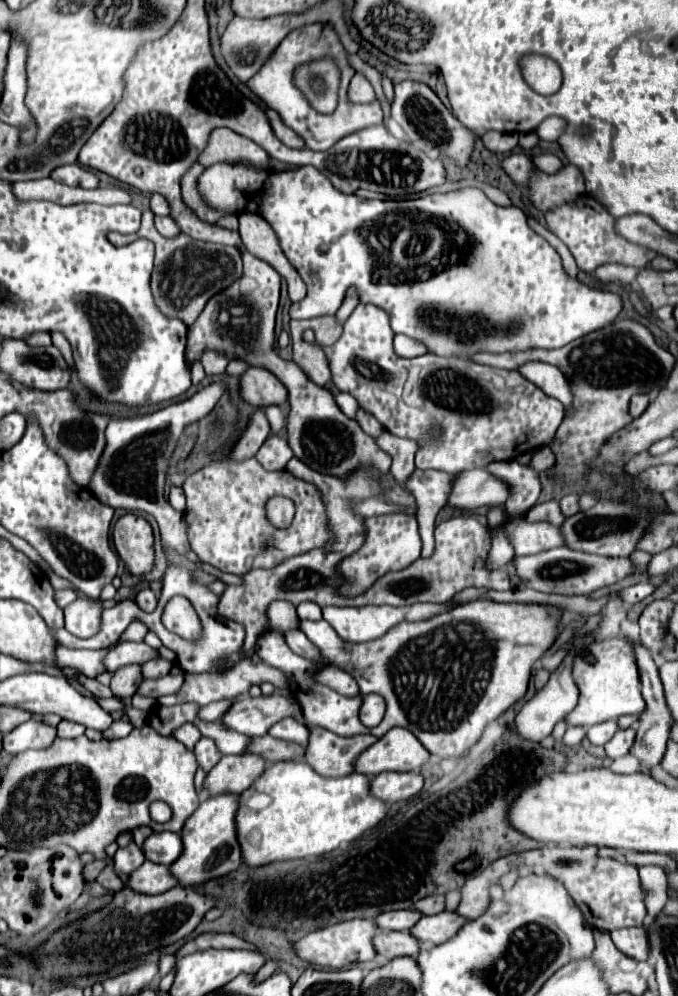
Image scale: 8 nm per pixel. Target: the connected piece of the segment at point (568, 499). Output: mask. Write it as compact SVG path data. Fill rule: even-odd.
M576 494L564 496L558 504L560 504L560 510L562 510L564 516L572 516L572 514L578 512L578 496Z

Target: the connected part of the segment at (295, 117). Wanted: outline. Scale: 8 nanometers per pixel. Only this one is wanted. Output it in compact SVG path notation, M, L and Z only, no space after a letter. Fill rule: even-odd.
M314 22L314 24L306 24L300 26L296 30L292 30L276 48L276 52L272 52L272 56L264 62L264 66L246 82L246 86L272 110L276 110L282 118L282 122L298 132L298 136L306 142L308 150L328 150L332 148L340 138L364 130L368 126L374 124L382 124L382 106L380 100L374 100L370 104L354 104L348 100L348 84L354 76L354 68L348 62L348 52L342 46L334 26L330 22ZM314 56L336 56L336 60L340 60L340 70L342 70L342 82L340 82L340 100L338 100L338 108L332 114L320 114L316 110L310 108L310 104L304 100L304 96L300 96L300 92L296 92L294 84L292 84L292 68L296 68L296 64L310 60Z

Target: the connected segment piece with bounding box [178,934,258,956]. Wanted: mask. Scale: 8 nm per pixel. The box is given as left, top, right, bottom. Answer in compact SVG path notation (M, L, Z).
M200 934L182 946L178 950L178 956L186 956L186 954L192 954L198 950L208 950L208 948L250 948L250 950L258 950L256 946L244 942L242 938L238 938L234 934Z

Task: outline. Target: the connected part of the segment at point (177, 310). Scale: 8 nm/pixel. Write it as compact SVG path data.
M144 210L142 226L130 238L146 238L158 246L158 260L154 262L154 272L150 280L154 302L164 316L178 318L186 326L194 324L206 300L210 300L218 290L224 290L228 284L232 284L232 280L238 278L238 274L242 274L242 260L238 248L198 242L184 234L178 234L172 240L162 238L154 228L154 214L150 210Z

